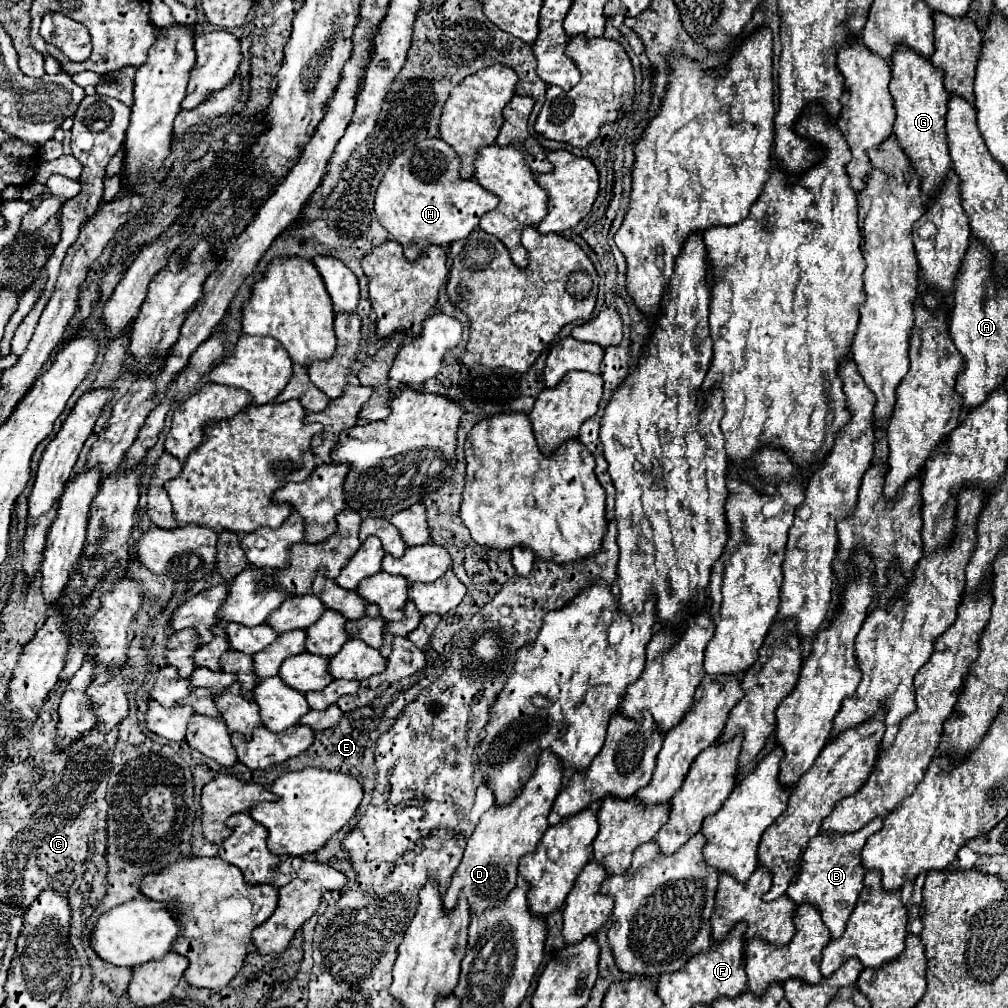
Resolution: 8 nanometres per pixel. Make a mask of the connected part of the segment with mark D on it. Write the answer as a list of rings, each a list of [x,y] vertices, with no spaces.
[[[542,752],[534,776],[528,780],[516,800],[512,800],[512,804],[504,808],[492,806],[486,814],[482,814],[480,824],[468,838],[462,862],[452,874],[452,884],[444,894],[444,912],[452,912],[456,908],[460,894],[466,896],[470,912],[476,914],[484,912],[486,908],[494,908],[498,906],[498,902],[506,900],[510,890],[516,886],[518,860],[524,854],[534,852],[540,838],[548,830],[548,814],[560,792],[562,782],[562,770],[556,760],[558,758],[552,756],[552,752]]]

